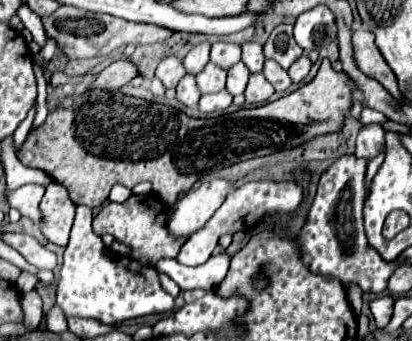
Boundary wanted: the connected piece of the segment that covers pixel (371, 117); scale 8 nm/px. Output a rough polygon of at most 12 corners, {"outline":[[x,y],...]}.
{"outline":[[365,107],[358,120],[362,124],[382,124],[381,112]]}

